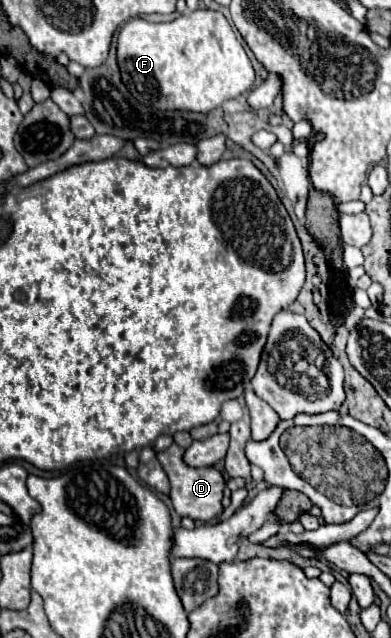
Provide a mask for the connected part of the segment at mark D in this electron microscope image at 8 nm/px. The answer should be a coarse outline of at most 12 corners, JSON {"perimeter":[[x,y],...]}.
{"perimeter":[[171,444],[157,458],[179,516],[211,522],[223,512],[225,480],[191,468]]}

